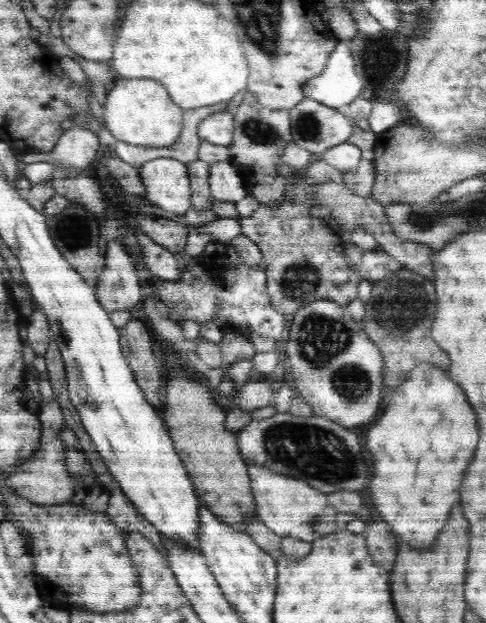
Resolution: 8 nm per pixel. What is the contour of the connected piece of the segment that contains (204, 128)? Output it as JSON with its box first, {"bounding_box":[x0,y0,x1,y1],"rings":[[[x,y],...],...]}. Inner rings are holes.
{"bounding_box":[197,111,233,146],"rings":[[[233,111],[215,112],[199,123],[197,135],[200,141],[229,146],[233,139]]]}

